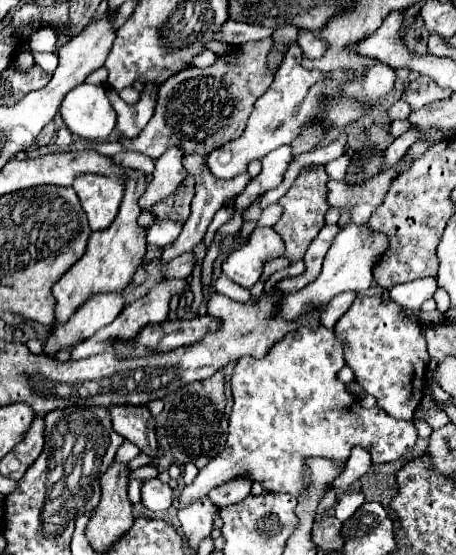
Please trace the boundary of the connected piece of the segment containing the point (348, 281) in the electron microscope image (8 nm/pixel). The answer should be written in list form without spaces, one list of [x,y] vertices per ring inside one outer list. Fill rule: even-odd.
[[[354,223],[346,225],[344,229],[340,229],[338,237],[334,239],[332,247],[326,253],[320,277],[312,281],[310,285],[306,285],[306,289],[284,295],[280,301],[280,313],[288,321],[292,321],[300,317],[302,313],[306,313],[308,305],[324,307],[342,291],[366,291],[374,281],[372,271],[378,265],[378,257],[382,257],[388,251],[388,247],[390,247],[390,241],[384,233],[372,231],[368,225],[354,225]]]

